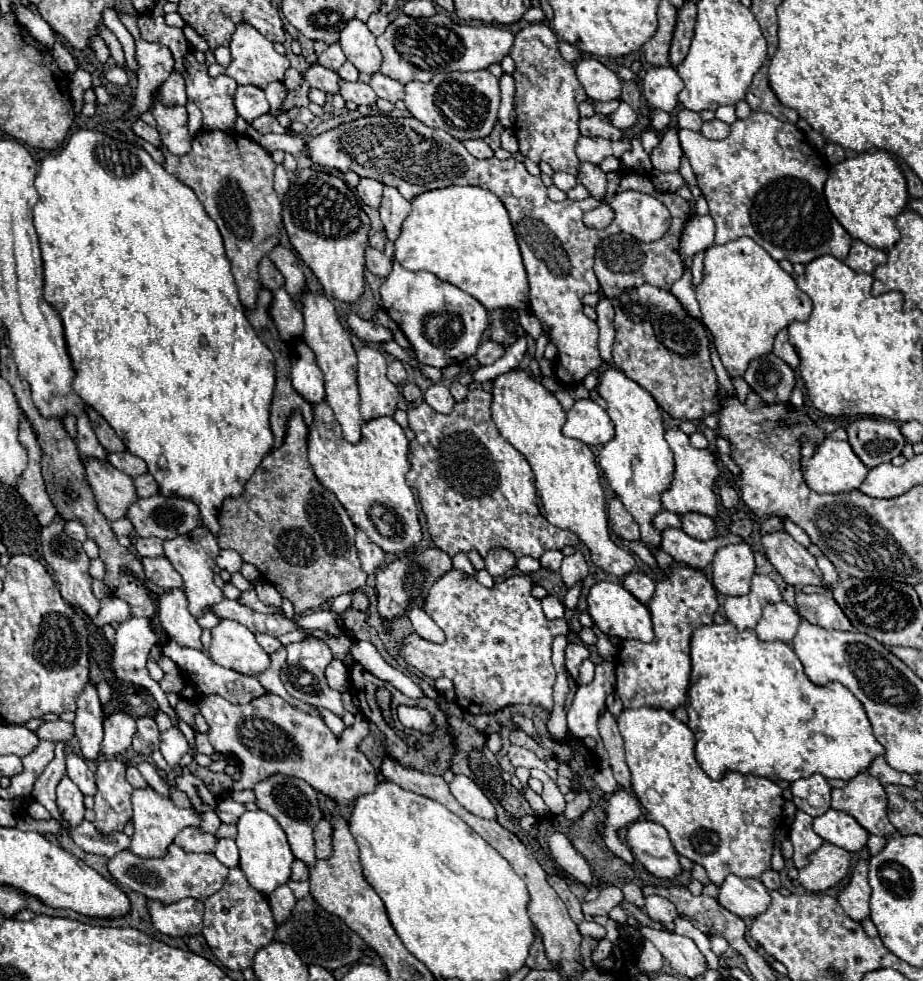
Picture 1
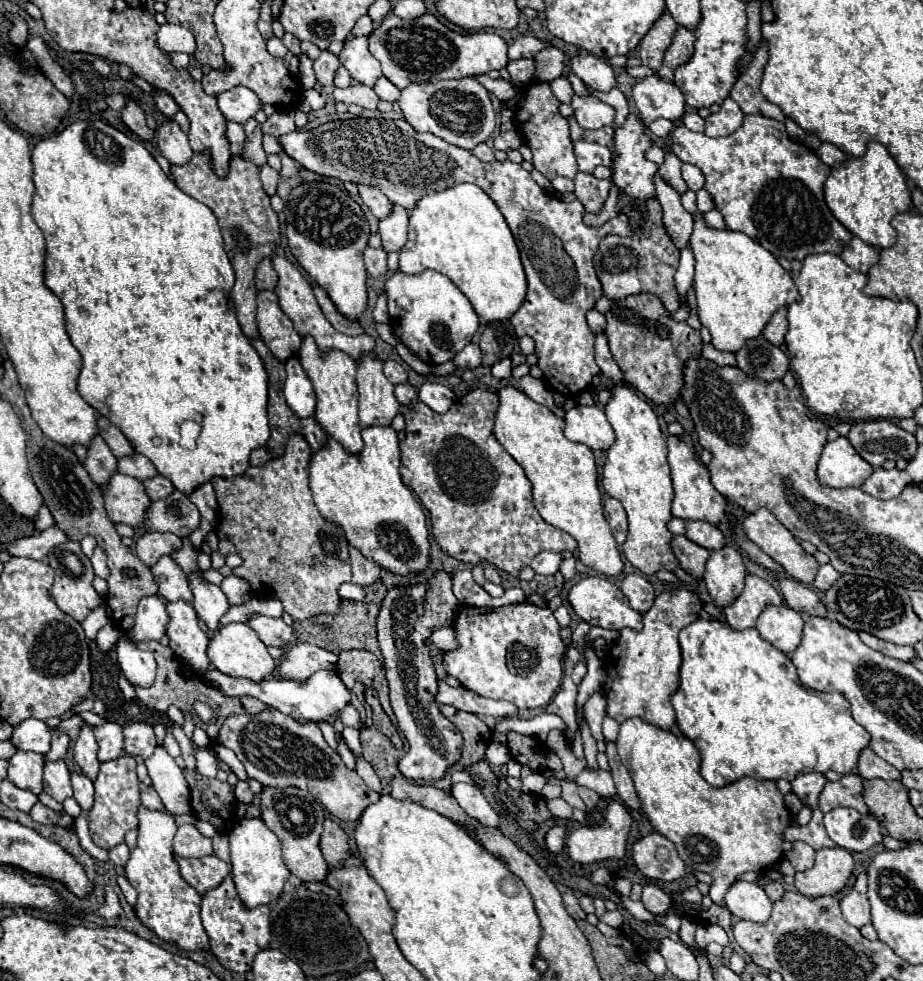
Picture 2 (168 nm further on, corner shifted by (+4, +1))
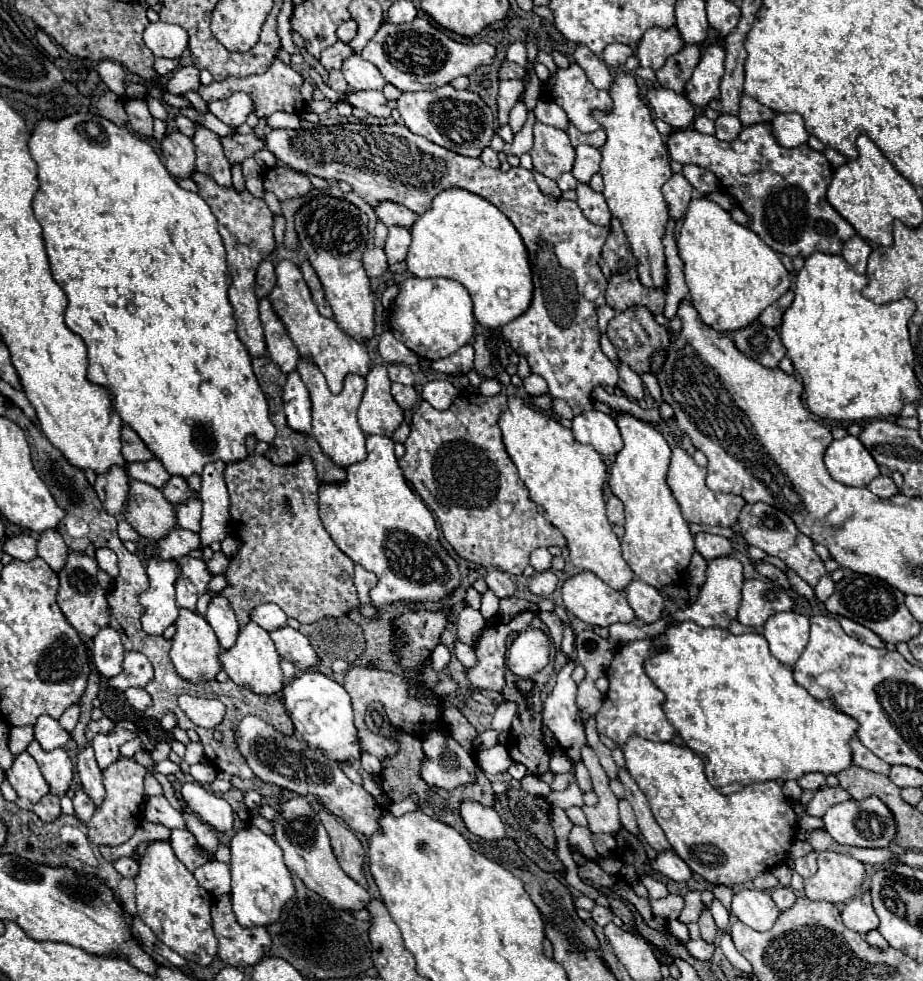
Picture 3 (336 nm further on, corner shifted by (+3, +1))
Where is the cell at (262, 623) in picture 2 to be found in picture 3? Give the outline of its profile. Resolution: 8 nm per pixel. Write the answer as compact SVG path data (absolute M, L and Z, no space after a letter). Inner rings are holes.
M284 627L270 633L280 657L288 659L296 669L308 669L320 663L320 657L316 655L314 647L310 645L308 637L304 637L300 631L292 627Z

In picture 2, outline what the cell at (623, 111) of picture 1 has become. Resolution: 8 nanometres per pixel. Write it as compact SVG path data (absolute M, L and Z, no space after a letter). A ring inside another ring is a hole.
M575 95L571 101L571 107L575 109L575 119L585 129L599 129L605 125L611 125L615 119L615 109L597 97L579 97Z

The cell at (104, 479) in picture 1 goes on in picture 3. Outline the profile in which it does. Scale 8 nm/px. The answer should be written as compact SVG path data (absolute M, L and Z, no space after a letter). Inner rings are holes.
M130 481L130 503L122 517L148 539L164 539L176 527L176 509L160 489L136 481Z

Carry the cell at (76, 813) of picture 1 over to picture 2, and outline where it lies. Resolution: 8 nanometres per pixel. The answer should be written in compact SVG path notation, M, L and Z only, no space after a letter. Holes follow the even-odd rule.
M53 761L45 763L45 793L49 793L55 801L63 803L65 799L73 797L71 781L69 781L69 769L65 761Z

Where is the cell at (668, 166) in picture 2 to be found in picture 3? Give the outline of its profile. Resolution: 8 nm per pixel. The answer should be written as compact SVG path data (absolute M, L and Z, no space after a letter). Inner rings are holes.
M682 173L678 175L672 175L664 187L662 187L662 195L668 203L668 213L670 213L670 219L672 221L678 221L684 213L686 213L686 207L692 199L692 185L686 181L686 177Z

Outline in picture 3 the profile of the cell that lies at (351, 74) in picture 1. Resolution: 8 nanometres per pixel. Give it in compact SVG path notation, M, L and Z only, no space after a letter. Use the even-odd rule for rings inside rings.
M332 69L332 71L328 73L328 85L330 85L332 89L336 89L336 91L348 91L348 83L344 81L342 71L336 71L336 69Z

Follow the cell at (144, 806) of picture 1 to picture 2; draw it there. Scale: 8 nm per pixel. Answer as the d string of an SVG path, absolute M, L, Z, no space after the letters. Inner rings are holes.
M139 807L139 839L137 847L131 851L131 857L125 865L125 877L139 893L137 897L137 917L139 921L155 931L157 937L163 941L171 941L181 949L195 951L195 949L209 949L207 933L201 925L199 907L201 907L201 895L183 881L179 875L179 867L173 861L173 849L171 841L177 833L177 825L171 813L167 811L149 811L147 807Z

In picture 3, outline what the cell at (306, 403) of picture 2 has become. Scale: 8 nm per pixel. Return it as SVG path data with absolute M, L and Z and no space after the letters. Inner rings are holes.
M296 371L290 373L286 379L282 401L284 401L284 413L286 413L288 427L296 433L308 435L312 403L310 403L310 395L306 391L306 385L302 383L302 379Z

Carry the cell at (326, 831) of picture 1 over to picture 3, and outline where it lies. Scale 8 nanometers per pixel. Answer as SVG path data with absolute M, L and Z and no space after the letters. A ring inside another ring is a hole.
M320 809L318 817L320 817L320 823L324 825L324 829L330 835L332 849L334 849L334 855L336 855L342 871L348 877L352 877L358 885L368 889L366 877L362 873L362 867L364 867L364 847L358 841L358 837L354 835L354 831L348 829L338 817L334 817L326 809Z

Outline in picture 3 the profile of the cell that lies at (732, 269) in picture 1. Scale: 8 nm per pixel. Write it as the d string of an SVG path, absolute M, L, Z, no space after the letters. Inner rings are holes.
M694 197L690 201L684 225L678 235L678 255L684 261L684 277L686 285L690 287L692 305L698 309L700 319L716 331L736 331L738 327L746 327L746 323L758 319L758 315L770 303L776 303L780 295L784 295L792 285L778 253L770 249L754 231L736 223L730 211L722 209L706 197Z

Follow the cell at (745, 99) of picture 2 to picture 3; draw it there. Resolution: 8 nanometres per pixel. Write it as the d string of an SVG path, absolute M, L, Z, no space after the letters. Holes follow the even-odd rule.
M742 95L742 103L740 103L740 113L738 113L738 119L742 121L744 127L750 127L750 125L756 125L756 123L770 123L770 119L774 119L774 111L764 107L762 103L758 103L756 99L748 97L748 95Z

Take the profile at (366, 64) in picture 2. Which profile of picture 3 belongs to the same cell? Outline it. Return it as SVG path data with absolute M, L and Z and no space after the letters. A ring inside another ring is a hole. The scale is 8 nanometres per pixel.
M350 55L342 65L342 73L346 83L352 91L368 91L368 89L382 89L386 85L382 73L372 63L364 61L360 55Z

